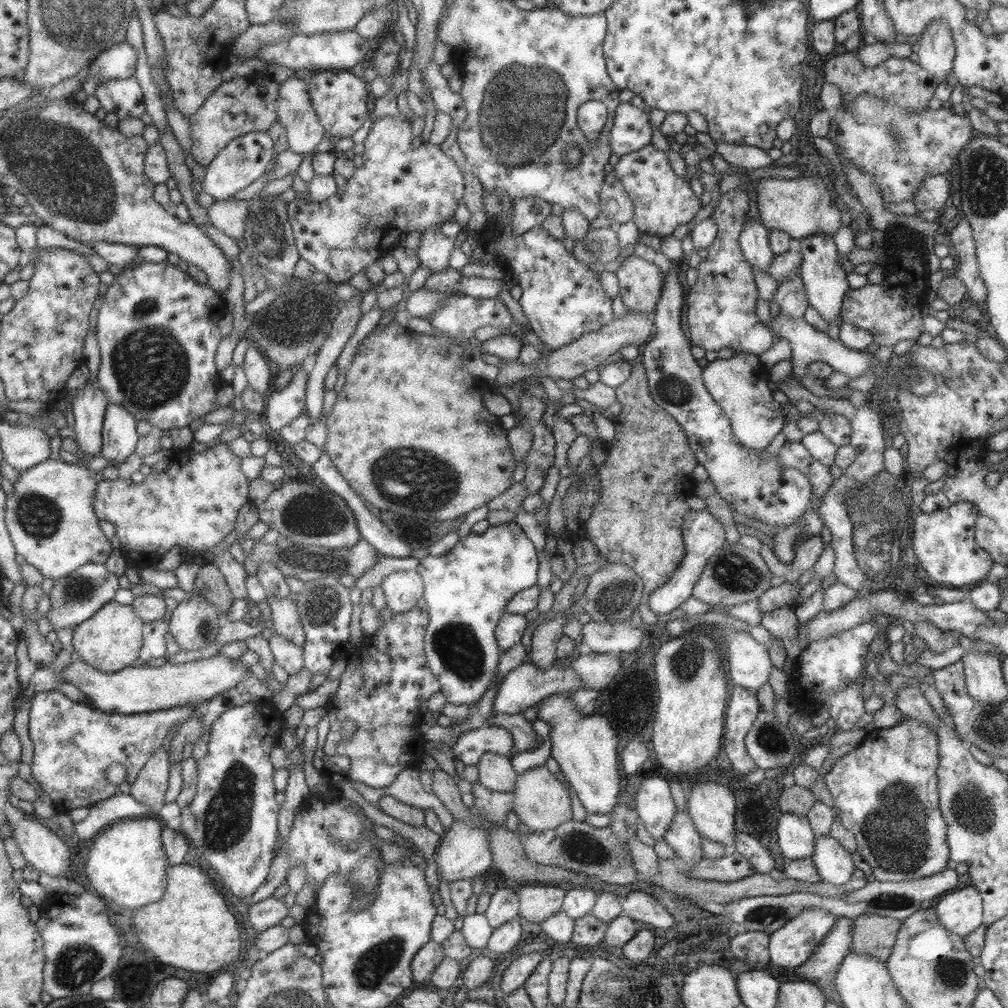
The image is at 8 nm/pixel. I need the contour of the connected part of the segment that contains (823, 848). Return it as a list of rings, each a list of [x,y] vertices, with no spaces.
[[[828,834],[814,836],[814,847],[810,858],[821,881],[835,886],[847,885],[851,873],[860,865],[853,854]]]

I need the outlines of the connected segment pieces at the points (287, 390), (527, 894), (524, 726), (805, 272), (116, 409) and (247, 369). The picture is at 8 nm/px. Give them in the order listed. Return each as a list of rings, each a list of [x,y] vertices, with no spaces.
[[[298,365],[291,382],[285,388],[275,390],[269,395],[265,406],[265,420],[274,434],[303,414],[306,404],[307,375],[303,365]]]
[[[533,884],[515,887],[518,896],[518,916],[528,922],[541,924],[551,914],[561,911],[565,886]]]
[[[495,711],[489,712],[485,719],[487,725],[504,728],[511,734],[514,745],[519,749],[528,749],[534,743],[536,732],[531,728],[521,713],[503,714]]]
[[[818,232],[794,242],[802,256],[798,272],[804,284],[808,306],[811,306],[820,314],[827,326],[832,320],[835,320],[834,324],[838,326],[842,321],[838,314],[842,305],[843,293],[849,289],[849,285],[846,281],[846,272],[838,261],[838,252],[831,237],[830,234]]]
[[[108,402],[102,422],[101,449],[99,456],[121,464],[134,453],[138,440],[135,427],[137,420],[127,410]]]
[[[249,343],[241,366],[246,376],[246,384],[263,394],[269,388],[269,380],[271,380],[269,369],[272,363],[269,362],[267,356]]]

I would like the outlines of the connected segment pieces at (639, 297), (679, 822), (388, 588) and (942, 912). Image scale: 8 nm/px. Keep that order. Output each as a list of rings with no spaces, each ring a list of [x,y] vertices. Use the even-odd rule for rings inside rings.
[[[632,254],[619,263],[614,273],[622,304],[638,313],[653,314],[662,289],[661,270],[655,264]]]
[[[676,810],[662,839],[674,850],[675,856],[681,858],[685,865],[694,865],[701,857],[700,840],[689,813]]]
[[[396,570],[383,577],[380,587],[384,592],[386,607],[393,614],[401,614],[416,607],[415,602],[422,597],[423,583],[419,573],[414,570]]]
[[[966,881],[941,896],[934,909],[941,926],[961,938],[981,926],[983,921],[982,899],[974,886]]]

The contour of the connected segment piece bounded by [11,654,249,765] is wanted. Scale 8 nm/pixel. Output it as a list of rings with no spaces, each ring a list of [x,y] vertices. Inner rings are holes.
[[[218,654],[207,659],[198,659],[186,663],[165,662],[162,666],[155,667],[142,663],[137,666],[131,664],[121,670],[116,670],[114,673],[97,670],[77,656],[71,658],[68,665],[58,673],[53,671],[52,666],[36,667],[25,691],[22,693],[25,701],[21,703],[12,721],[11,729],[17,734],[21,745],[19,761],[28,765],[32,763],[34,748],[28,737],[28,710],[32,695],[56,690],[63,681],[67,681],[78,691],[83,692],[96,709],[109,714],[130,715],[165,710],[181,705],[195,705],[199,708],[201,703],[233,688],[245,673],[249,673],[249,669],[243,667],[238,659],[228,659]]]

